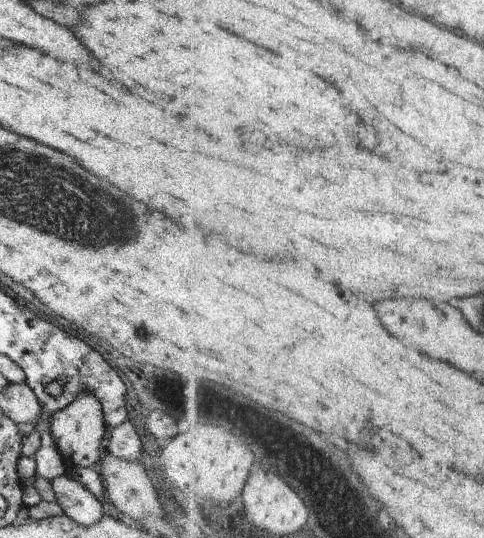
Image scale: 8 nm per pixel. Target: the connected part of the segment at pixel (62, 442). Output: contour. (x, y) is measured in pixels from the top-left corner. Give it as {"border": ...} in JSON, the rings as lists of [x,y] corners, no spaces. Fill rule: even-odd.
{"border":[[[83,390],[67,406],[53,412],[49,416],[47,430],[49,430],[54,441],[53,444],[64,462],[69,462],[69,464],[72,462],[77,468],[96,470],[97,464],[99,464],[99,450],[103,446],[106,434],[100,403],[91,394],[91,390]]]}

